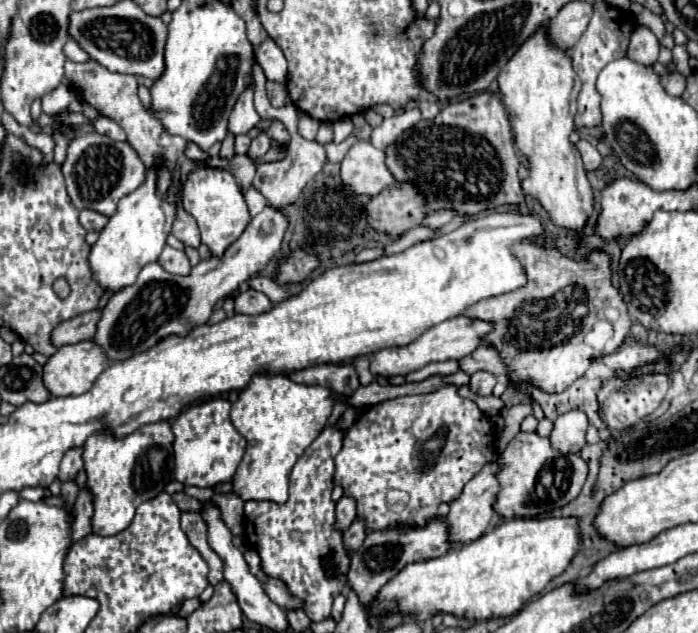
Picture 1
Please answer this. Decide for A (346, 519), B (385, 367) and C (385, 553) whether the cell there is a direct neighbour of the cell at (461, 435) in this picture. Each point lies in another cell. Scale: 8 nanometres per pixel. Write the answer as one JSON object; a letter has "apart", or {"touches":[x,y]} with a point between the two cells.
{"A":{"touches":[355,503]},"B":"apart","C":{"touches":[404,525]}}

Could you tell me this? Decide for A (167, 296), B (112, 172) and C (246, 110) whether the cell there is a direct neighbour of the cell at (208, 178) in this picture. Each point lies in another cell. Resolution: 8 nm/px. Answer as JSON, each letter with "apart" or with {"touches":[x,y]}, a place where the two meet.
{"A":{"touches":[234,241]},"B":"apart","C":"apart"}

